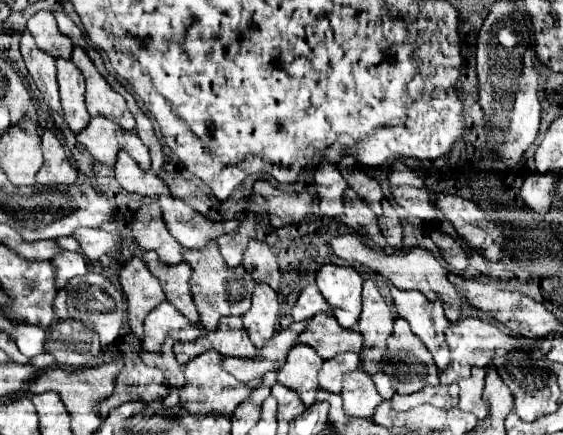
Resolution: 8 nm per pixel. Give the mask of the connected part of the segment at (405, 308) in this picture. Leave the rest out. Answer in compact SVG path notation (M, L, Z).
M391 287L391 295L399 317L409 321L411 331L425 343L425 347L437 359L439 371L445 371L449 361L439 363L439 359L445 361L449 357L445 331L449 329L451 323L443 313L443 303L429 301L419 291L401 291L397 287Z

